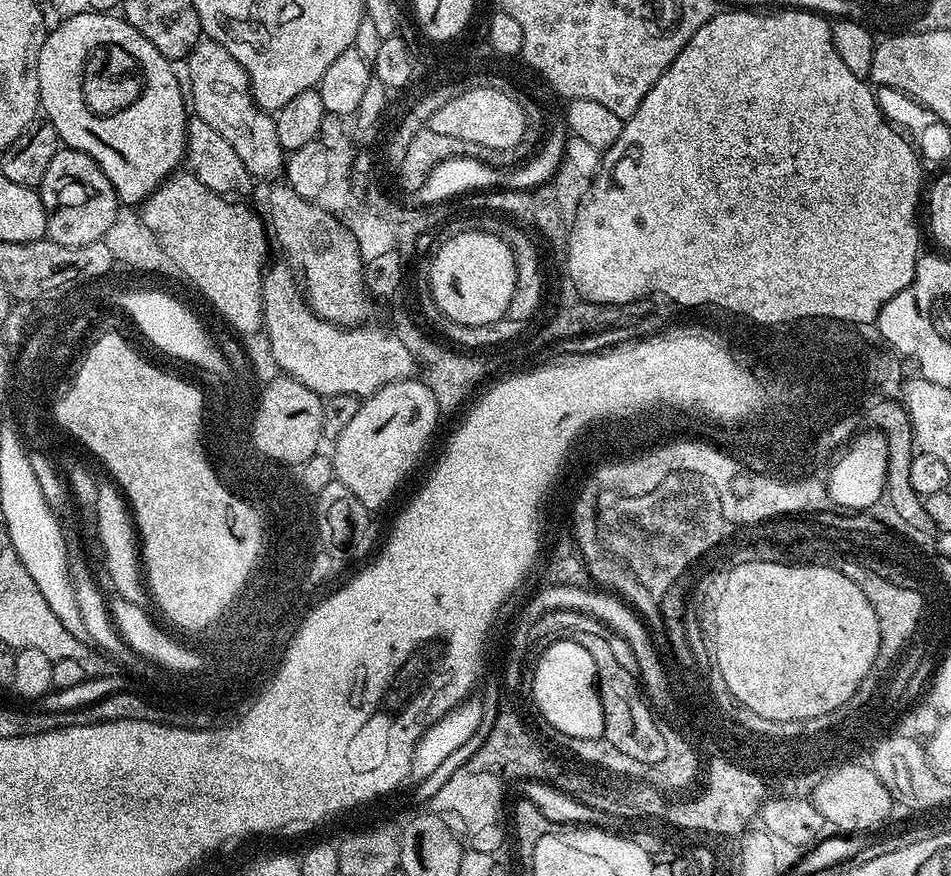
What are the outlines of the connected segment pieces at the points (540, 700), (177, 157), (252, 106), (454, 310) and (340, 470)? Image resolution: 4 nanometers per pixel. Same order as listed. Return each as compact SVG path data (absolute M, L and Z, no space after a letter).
M575 643L557 644L555 648L545 647L542 656L537 658L532 675L532 696L535 709L539 712L539 719L554 727L562 735L568 735L571 740L590 739L599 740L604 735L604 715L600 705L600 693L596 683L596 667L591 653L584 652Z
M91 10L83 11L78 13L77 16L70 17L69 20L68 17L61 19L60 23L44 37L44 45L38 54L40 107L43 115L48 115L45 116L47 123L52 124L54 130L58 130L61 141L67 147L94 158L94 162L100 167L102 174L106 174L106 178L110 178L110 186L114 186L117 201L121 205L133 204L133 206L136 206L147 196L152 195L152 191L160 183L173 175L185 159L184 144L188 140L188 118L190 115L190 108L186 103L186 92L183 87L180 89L180 80L176 77L175 70L172 69L175 68L173 61L166 59L162 54L158 54L158 46L154 46L154 42L150 42L150 38L138 34L138 30L134 30L134 26L130 26L130 22L124 19L123 15Z
M202 38L184 61L184 67L190 82L188 92L193 113L238 150L253 179L277 179L283 173L286 156L278 142L276 121L253 102L249 78L241 64L220 43Z
M475 236L472 239L462 238L458 242L449 245L449 248L441 253L440 260L435 260L433 267L433 290L434 296L432 302L440 308L442 314L448 315L454 323L468 324L470 327L482 326L483 324L498 322L500 319L507 317L510 298L514 298L514 286L516 285L516 263L512 250L506 250L504 244L490 242L488 236Z
M423 379L395 380L382 386L361 403L358 415L348 423L346 430L342 430L342 434L334 442L336 453L330 456L330 462L334 466L336 480L346 486L350 494L354 494L369 511L378 511L417 462L420 451L425 448L436 428L436 419L439 416L442 416L440 406Z

